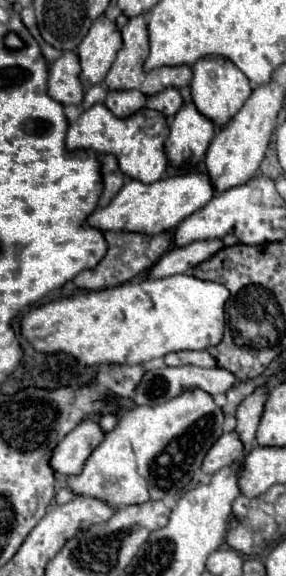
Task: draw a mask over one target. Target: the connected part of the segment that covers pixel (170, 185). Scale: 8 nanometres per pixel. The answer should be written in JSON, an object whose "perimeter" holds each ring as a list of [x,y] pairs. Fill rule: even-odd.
{"perimeter":[[[192,171],[184,175],[164,177],[154,183],[142,183],[136,179],[126,181],[122,191],[112,199],[112,203],[104,209],[96,209],[88,223],[100,231],[118,231],[118,229],[130,229],[134,233],[164,233],[172,231],[182,219],[204,207],[212,197],[216,195],[216,189],[212,187],[212,181],[206,173]]]}

